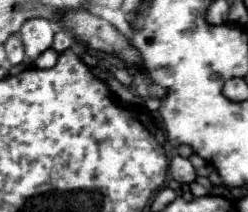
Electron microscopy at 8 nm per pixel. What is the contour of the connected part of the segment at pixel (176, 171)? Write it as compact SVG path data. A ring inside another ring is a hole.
M180 155L172 157L172 161L170 161L170 173L172 173L172 177L178 183L192 183L196 179L192 163L186 157L180 157Z

